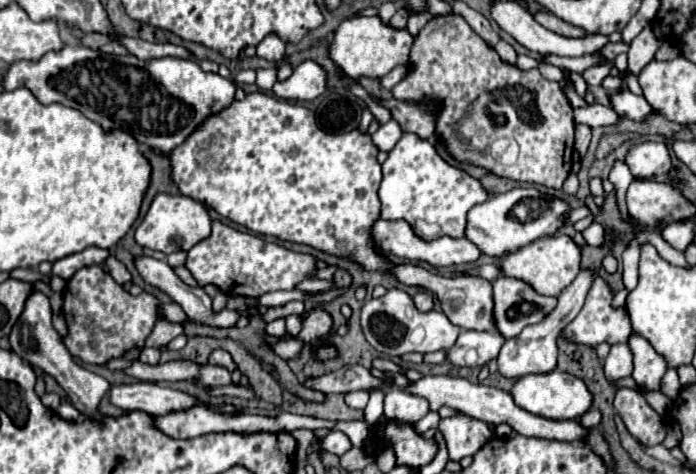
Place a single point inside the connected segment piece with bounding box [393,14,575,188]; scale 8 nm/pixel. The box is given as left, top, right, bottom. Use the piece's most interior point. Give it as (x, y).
(450, 61)

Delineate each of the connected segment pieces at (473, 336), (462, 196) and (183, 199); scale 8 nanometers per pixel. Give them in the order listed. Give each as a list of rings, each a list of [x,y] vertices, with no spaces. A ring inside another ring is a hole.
[[[463,330],[449,350],[449,362],[455,366],[485,366],[497,358],[505,338],[497,332]]]
[[[403,134],[383,164],[387,166],[383,166],[383,182],[379,188],[381,218],[405,220],[409,222],[409,226],[413,226],[413,230],[417,220],[423,220],[429,224],[439,224],[441,234],[449,234],[451,238],[463,238],[467,212],[475,204],[481,204],[489,198],[487,190],[477,178],[449,164],[429,140],[417,138],[417,134]],[[401,164],[413,164],[413,168],[401,168]]]
[[[157,194],[145,220],[135,232],[135,240],[139,246],[159,250],[165,254],[171,254],[177,250],[189,252],[197,242],[203,242],[205,238],[209,238],[209,230],[211,230],[211,216],[201,202],[187,196]]]

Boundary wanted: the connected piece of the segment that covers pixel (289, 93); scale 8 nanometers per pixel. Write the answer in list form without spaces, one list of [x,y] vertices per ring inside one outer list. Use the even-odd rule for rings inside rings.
[[[305,60],[293,68],[293,74],[287,80],[275,82],[273,92],[285,100],[315,100],[325,92],[325,88],[327,70],[315,60]]]

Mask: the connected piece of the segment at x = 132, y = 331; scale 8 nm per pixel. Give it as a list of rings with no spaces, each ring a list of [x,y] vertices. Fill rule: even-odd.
[[[85,266],[67,280],[63,290],[67,336],[61,340],[65,348],[83,362],[107,364],[113,358],[123,358],[129,350],[143,350],[145,338],[157,322],[157,306],[157,296],[149,292],[131,296],[101,266]]]

